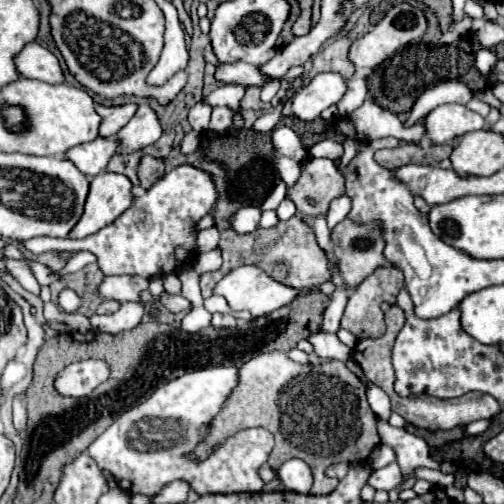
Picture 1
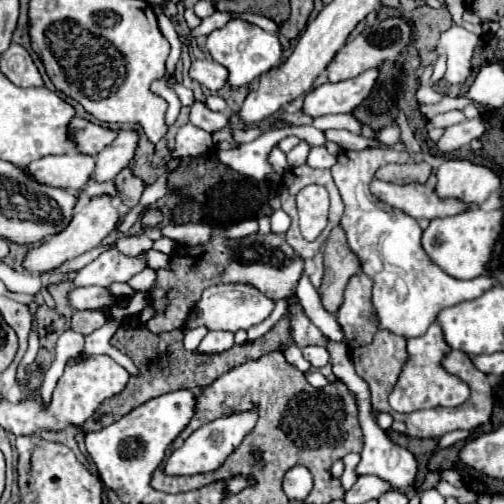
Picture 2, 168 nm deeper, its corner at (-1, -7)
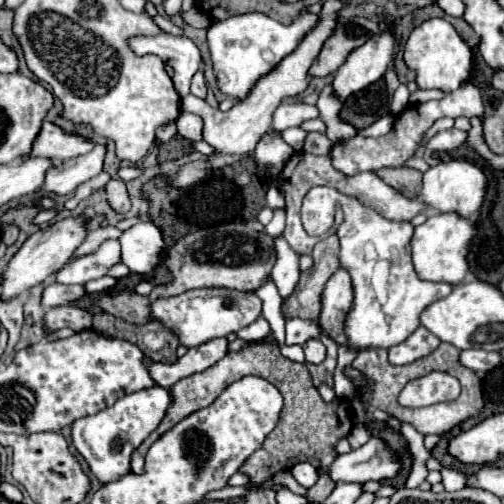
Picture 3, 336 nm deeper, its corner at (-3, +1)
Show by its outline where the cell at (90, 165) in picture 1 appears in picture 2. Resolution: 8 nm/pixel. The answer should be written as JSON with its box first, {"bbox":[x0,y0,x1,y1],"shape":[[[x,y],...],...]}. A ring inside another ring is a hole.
{"bbox":[25,152,95,192],"shape":[[[69,152],[63,156],[45,156],[25,166],[29,176],[33,176],[33,180],[37,180],[39,184],[57,186],[71,192],[81,190],[89,182],[93,168],[95,158],[77,152]]]}

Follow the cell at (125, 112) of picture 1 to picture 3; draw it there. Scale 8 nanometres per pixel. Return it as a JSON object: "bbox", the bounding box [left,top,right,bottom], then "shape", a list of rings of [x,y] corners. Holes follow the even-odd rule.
{"bbox":[31,122,95,162],"shape":[[[45,122],[43,132],[39,132],[39,140],[35,140],[31,156],[47,156],[49,160],[65,162],[91,152],[93,146],[95,142],[89,138],[81,134],[69,134],[55,122]]]}

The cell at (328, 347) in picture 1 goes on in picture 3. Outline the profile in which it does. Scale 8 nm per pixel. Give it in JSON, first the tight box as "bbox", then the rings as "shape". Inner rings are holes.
{"bbox":[303,340,325,364],"shape":[[[307,340],[305,342],[305,346],[303,346],[303,350],[305,350],[305,360],[307,362],[313,362],[313,364],[321,364],[323,360],[325,360],[325,346],[323,346],[323,342],[321,340]]]}

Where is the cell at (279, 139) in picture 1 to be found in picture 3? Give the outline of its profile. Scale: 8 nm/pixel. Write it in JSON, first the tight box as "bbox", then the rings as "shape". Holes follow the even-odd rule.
{"bbox":[282,127,307,152],"shape":[[[292,127],[282,133],[282,138],[295,152],[299,152],[303,148],[303,142],[307,138],[307,132],[303,128]]]}

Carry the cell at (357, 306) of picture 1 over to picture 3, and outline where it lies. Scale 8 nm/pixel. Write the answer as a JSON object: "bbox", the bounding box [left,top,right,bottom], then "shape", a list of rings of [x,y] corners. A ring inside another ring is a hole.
{"bbox":[319,268,353,344],"shape":[[[339,268],[327,282],[323,296],[321,296],[321,316],[319,324],[321,328],[333,338],[337,344],[345,344],[345,320],[347,314],[353,308],[353,284],[349,278],[349,272],[345,268]]]}

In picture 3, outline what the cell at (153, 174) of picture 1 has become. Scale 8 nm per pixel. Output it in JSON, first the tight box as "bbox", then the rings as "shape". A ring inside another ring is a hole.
{"bbox":[105,178,131,212],"shape":[[[111,178],[107,182],[105,190],[107,190],[107,200],[113,206],[113,210],[117,210],[117,212],[129,212],[131,200],[129,200],[129,192],[127,192],[127,186],[125,186],[123,180]]]}

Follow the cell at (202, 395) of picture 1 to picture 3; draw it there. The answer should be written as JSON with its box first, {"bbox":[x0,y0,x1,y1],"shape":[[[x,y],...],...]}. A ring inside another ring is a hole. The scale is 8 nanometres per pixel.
{"bbox":[71,386,173,482],"shape":[[[153,386],[143,392],[133,392],[131,396],[119,398],[111,408],[97,412],[95,416],[85,416],[75,420],[71,426],[73,446],[87,460],[91,472],[103,482],[121,480],[131,472],[131,454],[141,446],[141,442],[157,430],[159,422],[165,418],[173,404],[173,396],[167,388]]]}

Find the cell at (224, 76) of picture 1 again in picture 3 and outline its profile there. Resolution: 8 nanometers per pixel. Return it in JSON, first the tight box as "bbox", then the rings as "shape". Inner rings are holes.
{"bbox":[129,32,203,98],"shape":[[[161,32],[155,38],[147,38],[147,36],[131,38],[129,44],[133,52],[139,56],[157,54],[161,60],[167,60],[175,72],[173,76],[175,90],[179,92],[181,98],[185,98],[185,92],[189,92],[191,78],[195,76],[195,72],[201,68],[201,62],[203,62],[201,52],[193,40],[185,36],[177,38],[177,36]]]}

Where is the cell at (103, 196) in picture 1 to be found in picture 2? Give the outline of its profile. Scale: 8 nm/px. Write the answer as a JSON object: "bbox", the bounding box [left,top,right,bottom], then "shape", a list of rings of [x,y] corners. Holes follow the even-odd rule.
{"bbox":[23,196,119,274],"shape":[[[99,196],[91,198],[85,206],[77,206],[73,210],[73,218],[65,230],[61,230],[57,236],[49,236],[47,240],[41,242],[41,246],[31,248],[25,258],[23,258],[23,268],[31,274],[47,274],[55,268],[59,268],[63,262],[73,260],[81,256],[83,252],[99,246],[119,224],[119,214],[111,204],[111,196]]]}

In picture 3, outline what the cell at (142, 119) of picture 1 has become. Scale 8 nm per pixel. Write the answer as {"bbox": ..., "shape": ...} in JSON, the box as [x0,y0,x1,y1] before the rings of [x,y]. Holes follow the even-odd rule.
{"bbox":[41,144,107,196],"shape":[[[95,144],[95,148],[89,154],[57,164],[55,168],[51,168],[51,172],[47,172],[47,184],[43,186],[41,192],[51,192],[53,196],[75,192],[79,184],[103,172],[105,152],[107,152],[105,144]]]}

